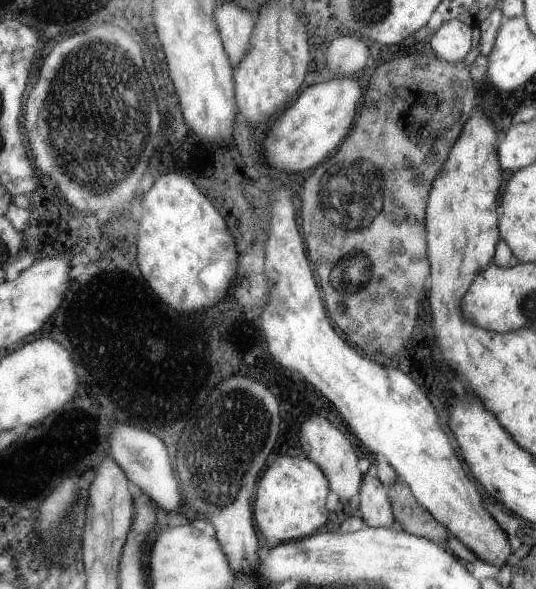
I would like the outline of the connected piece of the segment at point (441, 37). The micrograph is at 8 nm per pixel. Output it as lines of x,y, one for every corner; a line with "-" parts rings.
451,19
433,33
433,52
441,60
456,62
463,61
473,46
471,27
459,19

